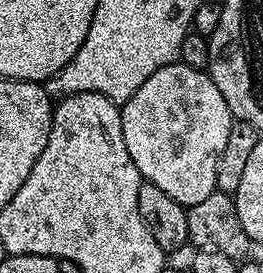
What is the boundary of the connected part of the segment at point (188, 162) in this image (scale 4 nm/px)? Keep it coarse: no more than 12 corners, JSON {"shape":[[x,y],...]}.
{"shape":[[158,69],[120,116],[143,180],[216,190],[234,120],[207,70]]}

